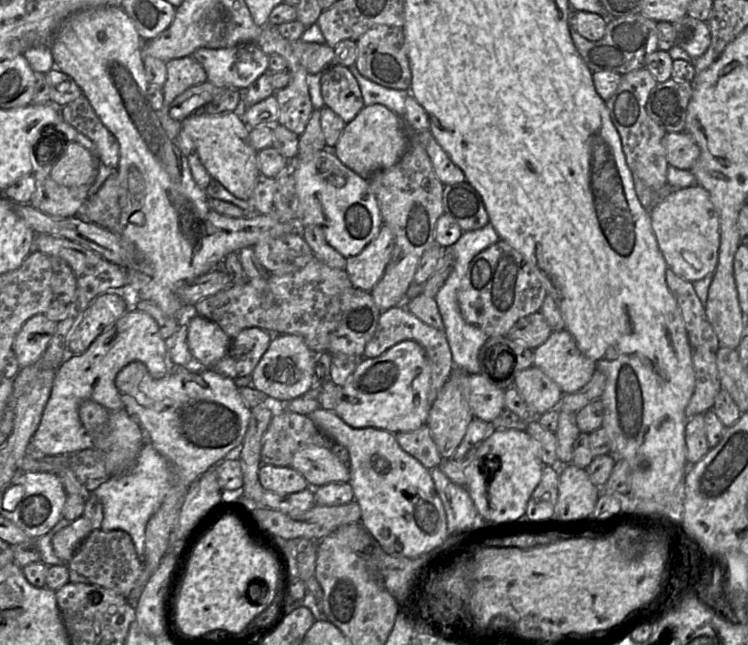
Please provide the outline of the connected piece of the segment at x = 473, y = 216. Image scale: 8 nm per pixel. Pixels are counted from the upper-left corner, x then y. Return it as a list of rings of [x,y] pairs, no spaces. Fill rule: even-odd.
[[[467,181],[443,186],[444,214],[452,217],[462,231],[482,228],[489,222],[479,193]]]

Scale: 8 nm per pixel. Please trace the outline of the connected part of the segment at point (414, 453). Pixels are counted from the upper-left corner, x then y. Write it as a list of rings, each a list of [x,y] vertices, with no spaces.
[[[427,423],[415,431],[395,433],[395,437],[400,447],[426,469],[432,470],[442,463]]]

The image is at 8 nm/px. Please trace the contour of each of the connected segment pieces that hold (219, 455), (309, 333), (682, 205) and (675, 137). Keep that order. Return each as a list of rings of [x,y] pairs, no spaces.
[[[134,361],[120,370],[115,385],[124,409],[144,431],[145,441],[150,442],[171,467],[171,489],[146,524],[143,570],[126,598],[136,608],[147,581],[168,551],[171,531],[190,486],[224,459],[240,459],[251,409],[243,401],[235,380],[212,369],[186,369],[177,365],[163,378],[154,379],[142,362]]]
[[[314,257],[299,271],[270,275],[269,287],[275,299],[275,304],[269,308],[264,307],[258,291],[246,282],[231,285],[200,300],[195,304],[194,312],[219,325],[231,339],[243,329],[256,327],[274,335],[298,335],[313,353],[328,352],[331,334],[341,319],[343,292],[353,287],[345,269],[331,268]]]
[[[702,186],[675,189],[649,212],[652,230],[668,268],[691,283],[713,275],[718,263],[720,223],[709,193]]]
[[[686,132],[666,133],[664,146],[667,153],[668,166],[690,170],[700,156],[700,148]]]

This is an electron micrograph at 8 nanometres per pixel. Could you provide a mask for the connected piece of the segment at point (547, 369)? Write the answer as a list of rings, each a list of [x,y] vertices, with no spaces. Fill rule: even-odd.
[[[566,329],[552,332],[547,341],[534,350],[534,366],[550,377],[564,395],[579,391],[596,371],[594,362],[579,350],[573,336]]]

